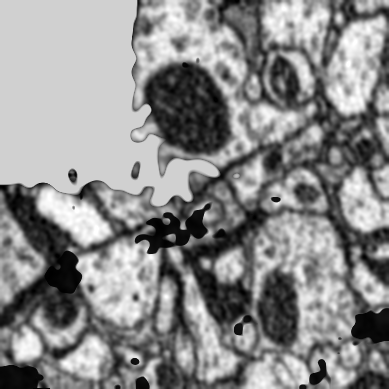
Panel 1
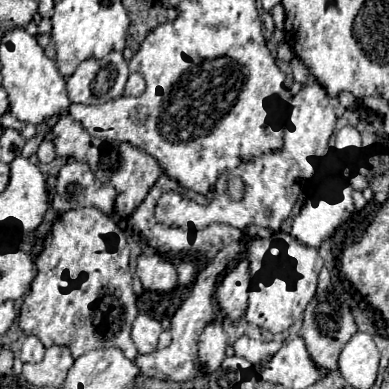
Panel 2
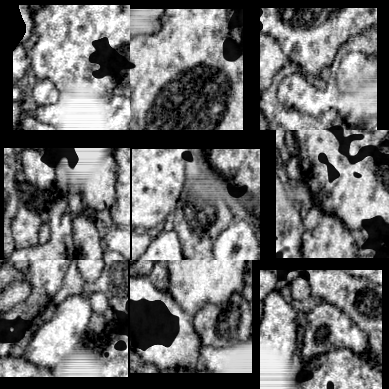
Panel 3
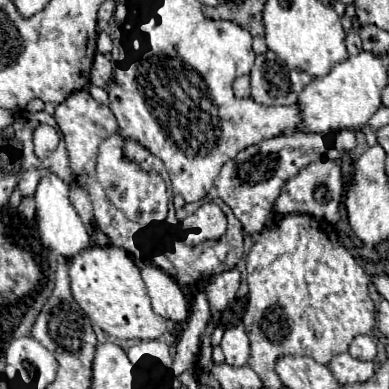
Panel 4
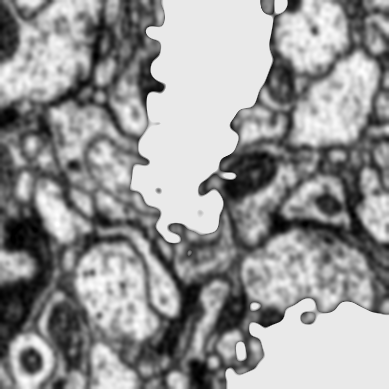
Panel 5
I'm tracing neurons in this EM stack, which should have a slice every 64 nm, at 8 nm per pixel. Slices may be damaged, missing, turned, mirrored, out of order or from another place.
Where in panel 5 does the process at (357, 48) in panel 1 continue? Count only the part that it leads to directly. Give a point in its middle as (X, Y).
(335, 111)

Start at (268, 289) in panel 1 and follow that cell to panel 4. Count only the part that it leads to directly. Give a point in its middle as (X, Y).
(306, 295)

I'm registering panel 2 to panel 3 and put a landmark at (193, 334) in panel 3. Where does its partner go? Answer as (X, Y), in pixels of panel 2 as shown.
(70, 95)

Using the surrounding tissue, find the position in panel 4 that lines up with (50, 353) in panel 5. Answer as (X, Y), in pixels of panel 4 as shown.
(50, 361)

